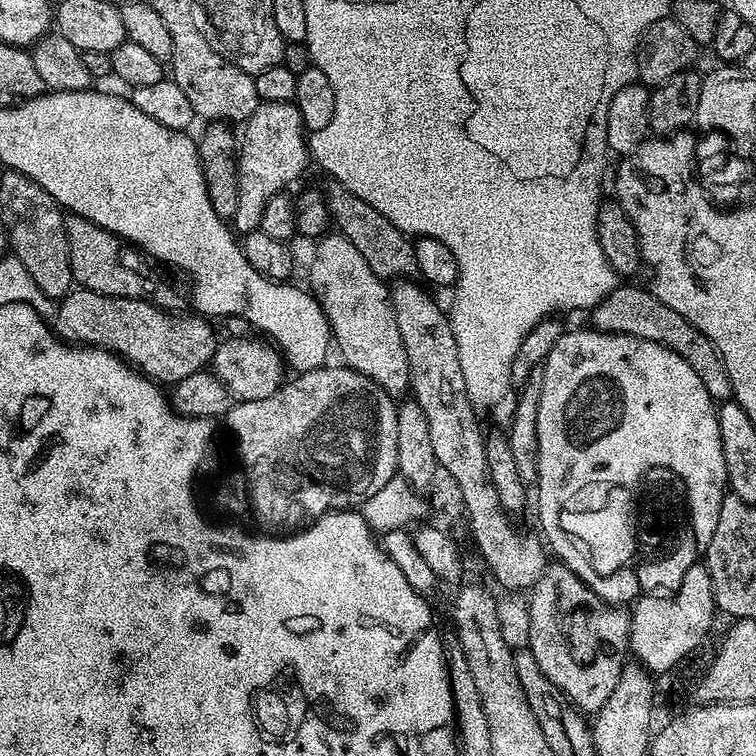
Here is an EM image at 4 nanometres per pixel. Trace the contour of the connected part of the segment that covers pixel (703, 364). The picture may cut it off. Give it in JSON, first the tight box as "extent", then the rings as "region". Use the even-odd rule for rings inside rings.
{"extent":[590,286,733,402],"region":[[[617,286],[601,304],[591,309],[590,316],[592,316],[591,327],[595,328],[597,332],[630,334],[634,338],[658,342],[662,346],[674,350],[674,354],[678,354],[678,358],[682,358],[682,362],[687,362],[690,370],[694,370],[694,374],[698,374],[702,386],[706,386],[712,400],[723,402],[733,399],[730,374],[726,370],[718,350],[710,342],[710,338],[706,338],[706,334],[702,334],[702,330],[690,326],[690,322],[686,322],[686,318],[682,318],[682,314],[670,310],[670,306],[662,303],[647,287]]]}

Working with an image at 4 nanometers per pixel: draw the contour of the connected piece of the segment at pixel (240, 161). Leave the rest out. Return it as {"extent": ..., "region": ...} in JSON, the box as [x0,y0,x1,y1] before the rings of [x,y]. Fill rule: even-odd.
{"extent":[232,102,310,236],"region":[[[261,102],[243,128],[237,155],[238,203],[232,219],[233,231],[240,236],[259,229],[269,199],[290,187],[288,185],[298,179],[310,164],[306,129],[295,103]]]}

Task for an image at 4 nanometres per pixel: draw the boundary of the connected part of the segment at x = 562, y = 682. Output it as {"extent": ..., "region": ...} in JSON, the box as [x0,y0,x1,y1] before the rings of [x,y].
{"extent":[527,562,630,714],"region":[[[552,562],[536,579],[530,589],[528,600],[528,644],[527,651],[534,654],[534,662],[542,666],[542,672],[554,682],[557,693],[574,708],[585,714],[595,714],[604,705],[606,698],[618,686],[618,678],[626,666],[624,652],[629,651],[630,616],[623,607],[609,606],[604,597],[588,588],[564,564]]]}

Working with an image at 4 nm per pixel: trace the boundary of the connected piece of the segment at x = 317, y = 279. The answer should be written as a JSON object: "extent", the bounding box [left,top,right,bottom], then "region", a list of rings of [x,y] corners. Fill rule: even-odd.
{"extent":[311,234,410,397],"region":[[[325,234],[319,237],[317,244],[320,245],[312,260],[311,287],[318,293],[320,307],[332,327],[335,347],[338,352],[340,348],[340,356],[344,359],[341,361],[355,372],[366,374],[366,378],[385,388],[393,397],[403,397],[410,388],[408,359],[406,346],[402,346],[402,334],[398,334],[389,285],[370,270],[366,258],[354,250],[354,242],[346,237]]]}

